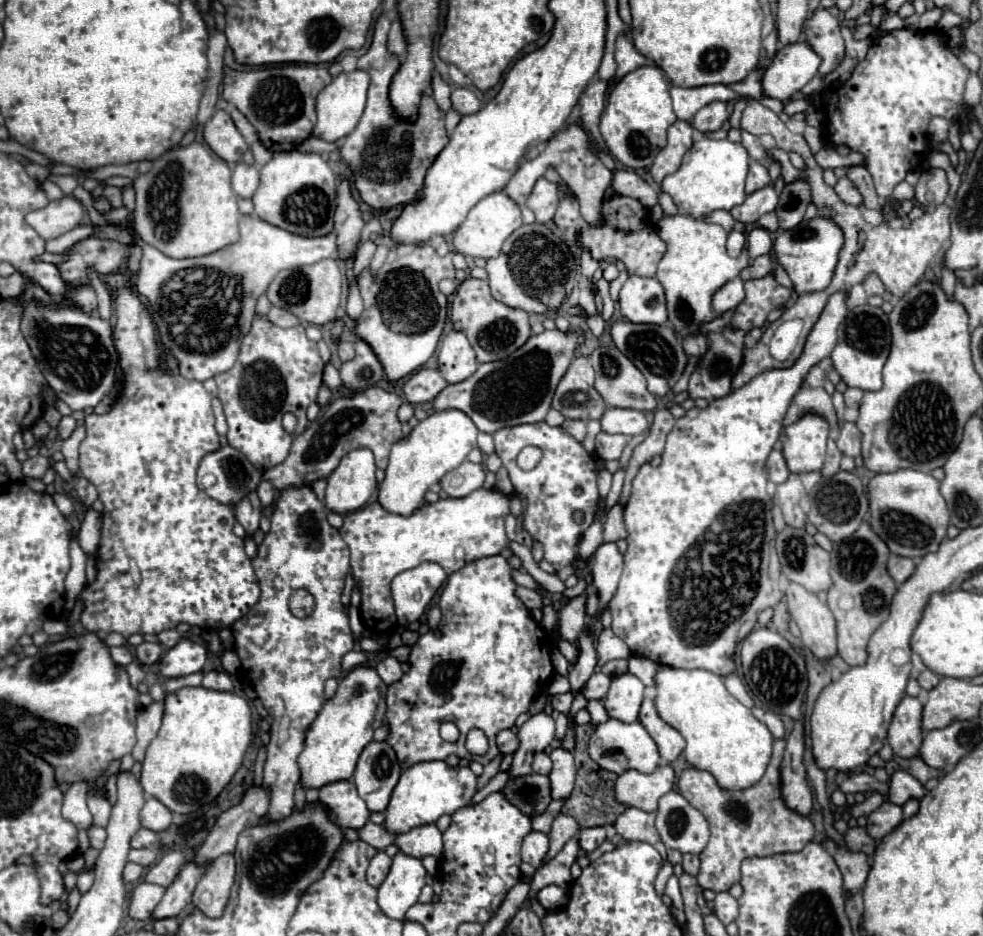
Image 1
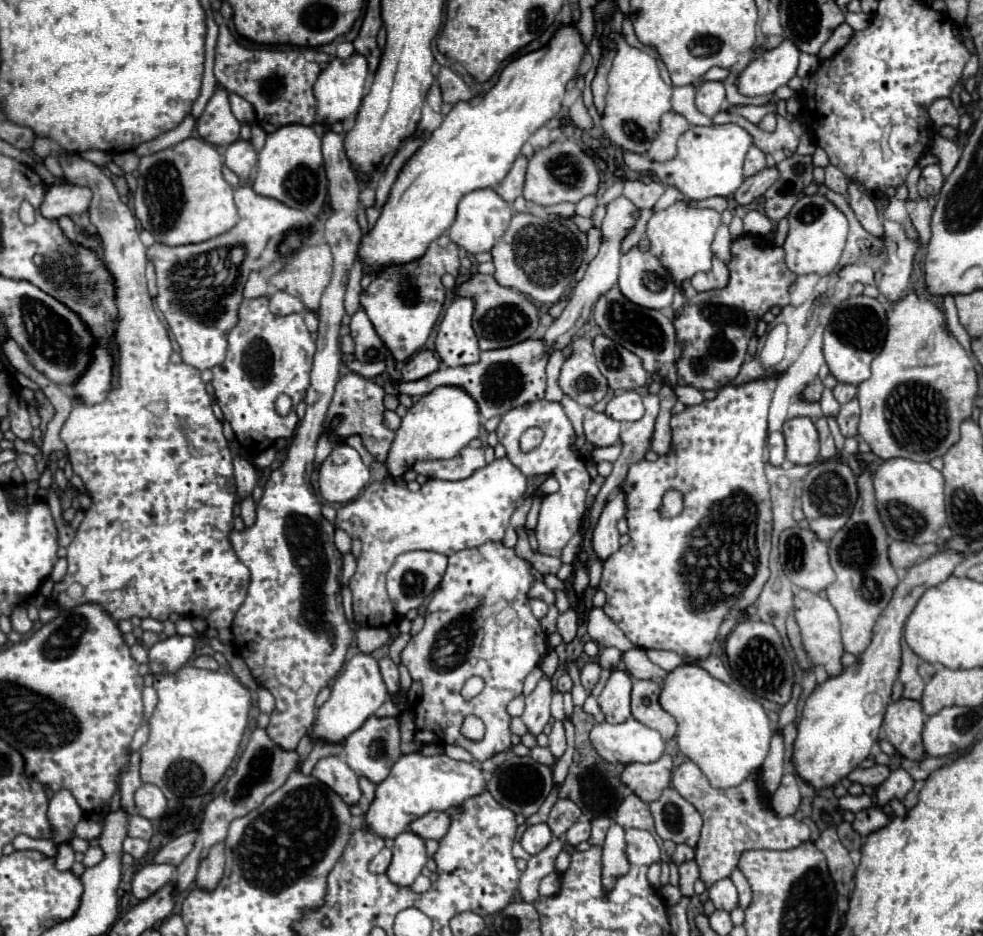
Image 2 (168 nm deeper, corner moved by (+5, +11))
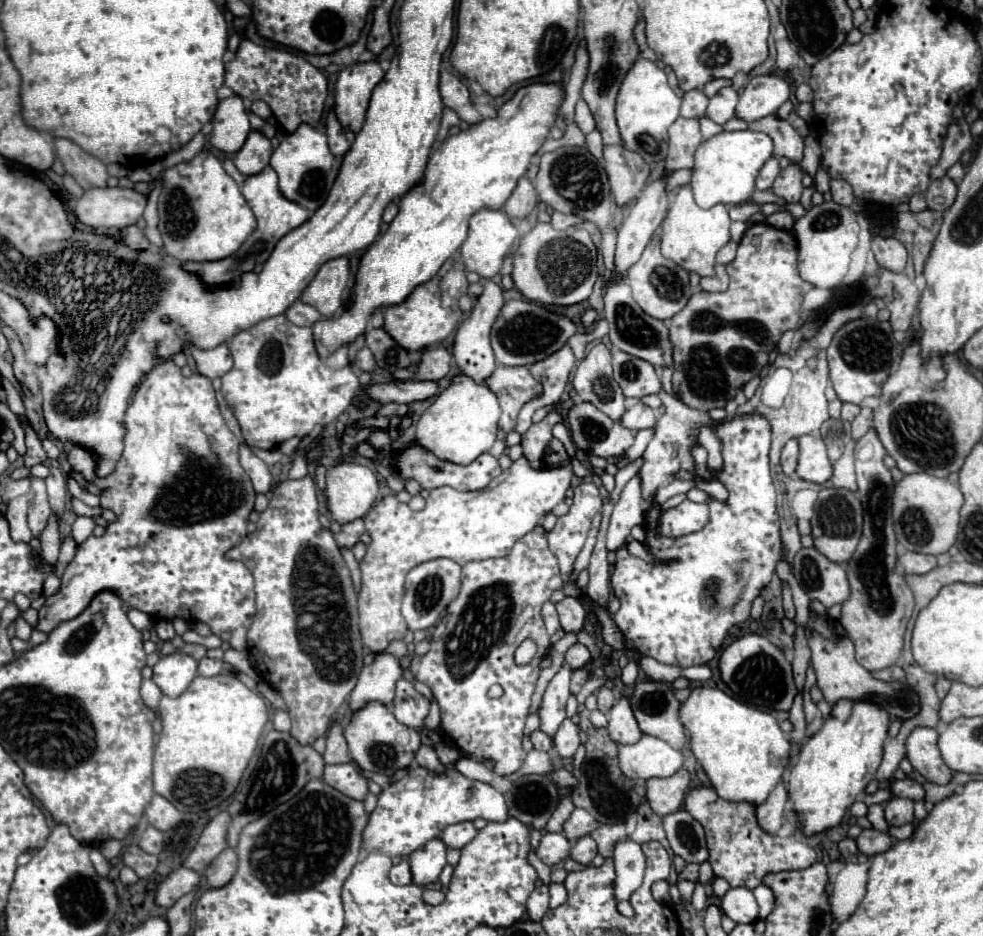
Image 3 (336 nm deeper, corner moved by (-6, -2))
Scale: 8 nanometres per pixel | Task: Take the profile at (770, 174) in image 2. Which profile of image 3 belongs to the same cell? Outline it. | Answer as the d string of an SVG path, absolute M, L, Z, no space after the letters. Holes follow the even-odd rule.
M791 162L785 170L781 170L781 174L777 176L771 190L787 202L799 202L801 192L803 192L803 182L801 182L803 176L805 176L805 172L801 170L801 166Z

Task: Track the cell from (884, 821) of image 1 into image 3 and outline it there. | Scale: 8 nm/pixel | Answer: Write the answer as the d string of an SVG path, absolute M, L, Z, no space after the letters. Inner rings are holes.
M863 830L857 838L857 848L865 854L865 856L875 856L875 854L881 854L881 852L887 852L891 848L893 840L889 834L883 834L879 830Z

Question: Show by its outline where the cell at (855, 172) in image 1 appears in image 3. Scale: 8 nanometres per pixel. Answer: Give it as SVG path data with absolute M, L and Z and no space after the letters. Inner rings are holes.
M875 236L871 240L871 250L879 262L881 268L891 272L901 272L907 264L907 250L905 246L895 238L879 238Z

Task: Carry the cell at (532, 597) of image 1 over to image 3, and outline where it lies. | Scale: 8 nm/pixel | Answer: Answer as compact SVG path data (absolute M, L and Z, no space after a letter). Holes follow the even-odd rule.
M565 596L555 606L557 606L557 612L559 612L563 632L577 634L585 624L585 604L583 604L583 600L575 598L575 596Z

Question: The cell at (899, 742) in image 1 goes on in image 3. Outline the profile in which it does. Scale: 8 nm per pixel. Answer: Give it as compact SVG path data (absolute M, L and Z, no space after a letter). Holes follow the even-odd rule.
M915 728L907 740L907 758L925 780L943 786L949 784L953 770L945 766L937 740L935 728Z

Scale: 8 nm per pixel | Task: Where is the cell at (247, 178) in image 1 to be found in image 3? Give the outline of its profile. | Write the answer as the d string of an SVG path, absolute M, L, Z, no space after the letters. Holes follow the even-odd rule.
M251 130L251 134L247 136L247 142L235 154L233 162L241 174L253 176L253 174L259 174L269 164L271 152L273 152L271 140L267 136L263 136L261 132Z

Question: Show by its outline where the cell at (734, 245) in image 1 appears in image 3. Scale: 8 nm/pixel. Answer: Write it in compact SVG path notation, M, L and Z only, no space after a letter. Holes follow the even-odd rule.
M731 240L731 242L727 242L727 244L719 250L719 254L717 254L717 262L723 264L723 266L729 264L729 262L735 258L735 252L737 252L737 242Z

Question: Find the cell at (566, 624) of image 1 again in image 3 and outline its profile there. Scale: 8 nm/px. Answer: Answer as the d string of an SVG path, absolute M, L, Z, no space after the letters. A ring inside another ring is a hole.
M579 642L573 644L571 650L567 650L567 654L565 654L565 662L567 662L567 666L569 666L571 670L581 668L589 658L591 658L589 650L587 650L583 644L579 644Z

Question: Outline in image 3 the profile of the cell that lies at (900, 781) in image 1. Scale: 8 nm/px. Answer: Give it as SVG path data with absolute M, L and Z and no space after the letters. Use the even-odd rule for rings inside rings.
M893 796L885 804L885 820L889 826L903 826L913 822L913 800Z

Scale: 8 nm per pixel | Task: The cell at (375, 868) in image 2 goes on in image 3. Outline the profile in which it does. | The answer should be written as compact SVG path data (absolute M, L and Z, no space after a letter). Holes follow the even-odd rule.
M401 860L397 866L391 868L391 882L393 884L411 884L413 876L411 876L411 868L409 868L409 860Z

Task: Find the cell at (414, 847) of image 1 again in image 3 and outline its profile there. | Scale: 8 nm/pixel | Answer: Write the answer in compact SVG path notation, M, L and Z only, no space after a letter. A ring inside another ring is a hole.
M459 822L453 826L447 826L441 834L441 840L449 846L449 848L457 848L461 850L465 844L469 844L477 834L477 828L473 826L473 822Z

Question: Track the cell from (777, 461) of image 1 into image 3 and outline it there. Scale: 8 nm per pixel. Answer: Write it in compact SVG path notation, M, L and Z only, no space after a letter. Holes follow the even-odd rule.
M789 440L781 454L781 468L785 474L795 474L797 468L797 440Z

